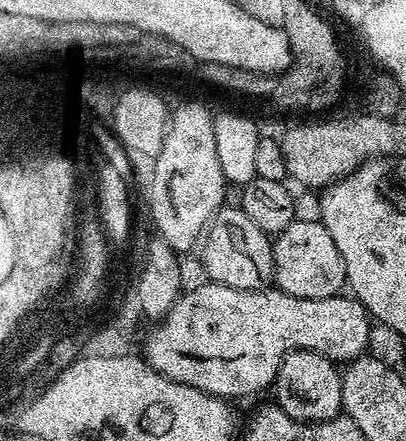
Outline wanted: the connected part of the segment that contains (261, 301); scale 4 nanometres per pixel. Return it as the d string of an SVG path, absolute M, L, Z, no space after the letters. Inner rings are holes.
M203 281L200 287L195 287L184 290L180 294L179 300L175 302L169 309L169 313L164 315L162 319L158 320L154 324L155 332L147 339L147 352L145 352L145 358L147 364L153 369L157 369L165 377L169 377L173 381L178 383L184 383L189 385L193 389L198 391L204 391L210 395L218 395L221 399L228 401L236 401L242 395L255 395L258 391L263 391L272 386L275 382L275 374L277 369L281 365L281 361L287 356L290 351L316 351L321 353L332 361L350 361L359 358L368 350L367 342L371 339L371 327L373 328L373 320L368 315L365 308L359 304L358 299L354 297L348 297L346 294L340 293L329 297L328 299L302 299L301 297L293 297L289 293L280 291L278 289L264 289L261 291L242 291L241 289L233 289L229 285L221 285L220 283L213 283L210 281Z

